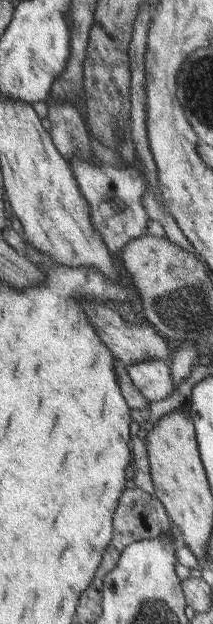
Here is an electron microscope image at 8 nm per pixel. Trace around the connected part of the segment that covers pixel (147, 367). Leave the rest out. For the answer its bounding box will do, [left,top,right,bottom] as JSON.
[126,357,173,403]

